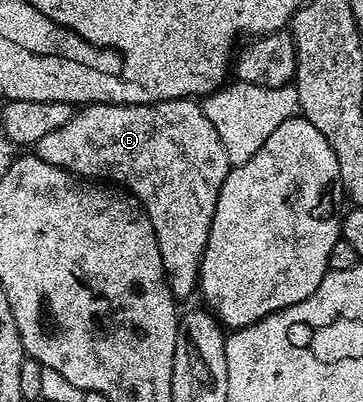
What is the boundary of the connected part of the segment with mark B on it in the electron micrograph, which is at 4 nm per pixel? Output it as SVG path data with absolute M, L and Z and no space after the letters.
M173 98L147 106L96 104L81 107L70 117L68 124L64 124L64 128L48 132L48 136L38 142L36 153L40 160L69 174L76 174L79 179L105 180L125 187L141 202L152 220L166 269L166 282L175 299L183 300L198 290L198 273L212 228L212 216L216 212L216 200L232 167L224 152L224 144L220 144L220 136L216 136L216 128L212 128L212 120L204 116L195 99Z

